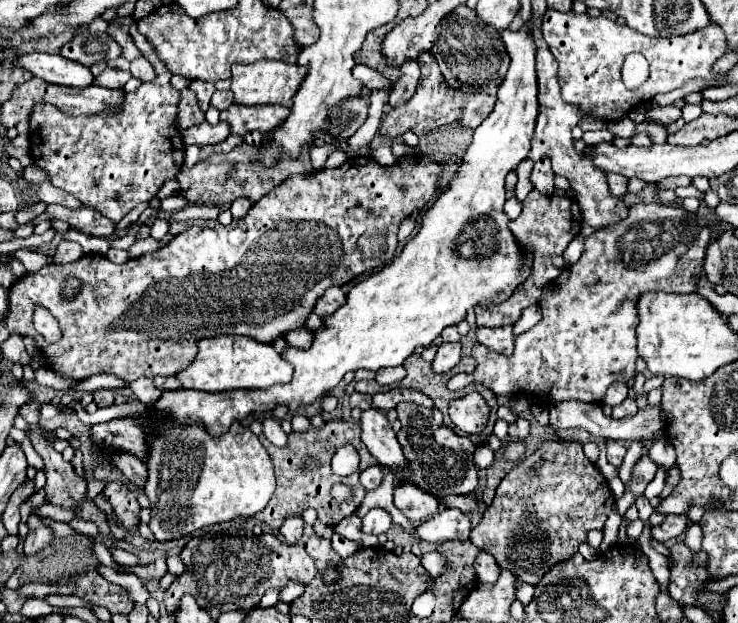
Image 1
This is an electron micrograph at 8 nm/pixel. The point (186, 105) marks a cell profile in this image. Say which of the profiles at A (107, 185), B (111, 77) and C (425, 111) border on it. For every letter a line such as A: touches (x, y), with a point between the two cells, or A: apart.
A: touches (178, 103)
B: apart
C: apart

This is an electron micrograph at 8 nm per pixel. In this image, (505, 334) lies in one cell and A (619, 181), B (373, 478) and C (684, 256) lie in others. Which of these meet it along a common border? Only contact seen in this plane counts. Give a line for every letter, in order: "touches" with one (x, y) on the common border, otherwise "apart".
A: apart
B: apart
C: touches (499, 352)

